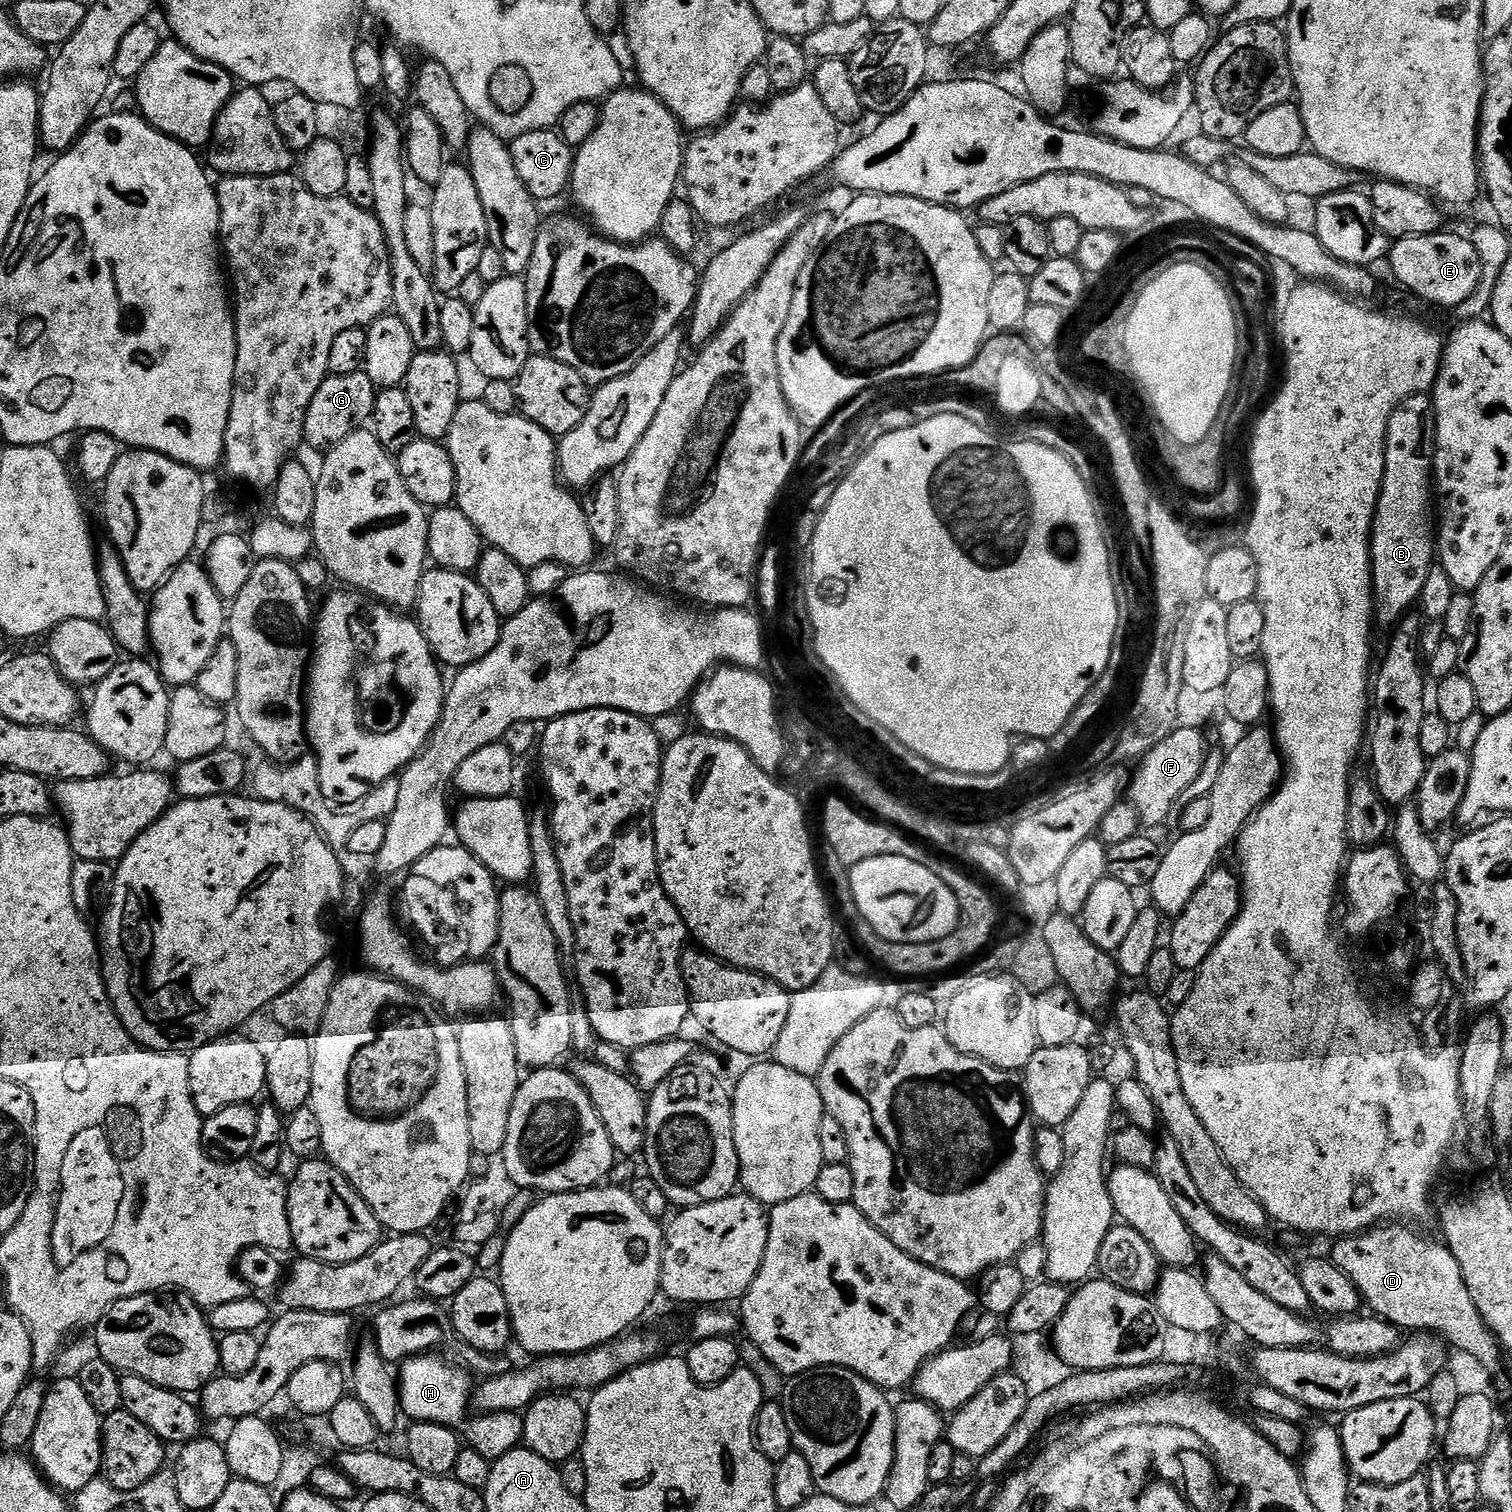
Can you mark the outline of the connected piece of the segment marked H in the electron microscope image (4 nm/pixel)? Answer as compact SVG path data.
M440 1354L407 1357L398 1368L398 1401L400 1412L408 1415L412 1422L421 1424L442 1424L457 1426L470 1412L470 1397L474 1391L473 1381L468 1381L469 1373L463 1367L455 1368L447 1364Z

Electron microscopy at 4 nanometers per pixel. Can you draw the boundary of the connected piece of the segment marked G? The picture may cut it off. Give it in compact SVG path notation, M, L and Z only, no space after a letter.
M357 370L345 376L326 375L322 386L318 386L318 394L310 402L303 416L304 433L302 440L312 448L327 450L338 442L345 440L349 434L357 431L360 424L369 419L372 407L375 405L377 389L362 370Z

